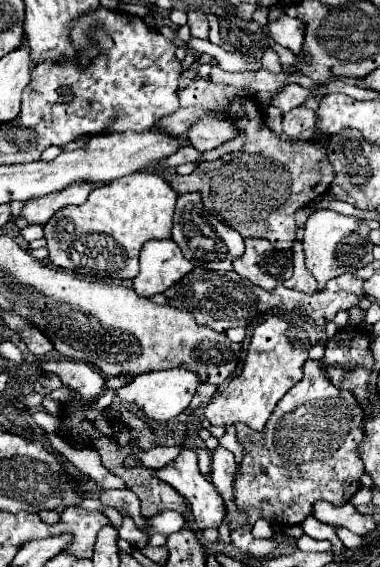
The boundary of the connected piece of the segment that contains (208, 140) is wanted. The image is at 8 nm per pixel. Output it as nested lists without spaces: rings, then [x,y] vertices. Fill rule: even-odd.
[[[211,117],[197,119],[187,131],[189,143],[201,153],[215,149],[217,145],[233,139],[235,135],[237,131],[233,129],[231,123],[227,123],[225,119],[211,119]]]

